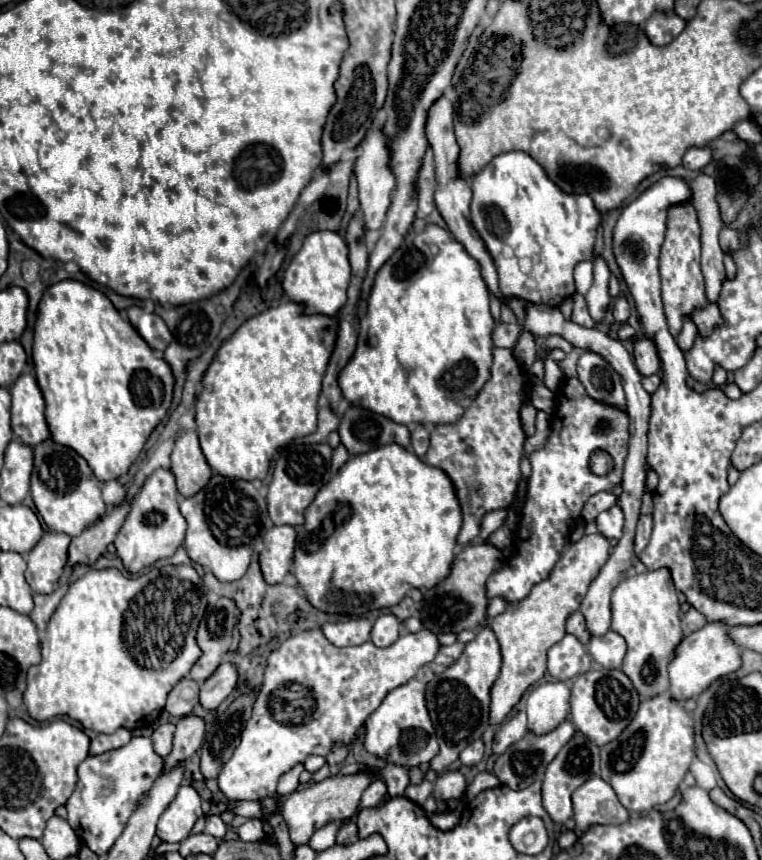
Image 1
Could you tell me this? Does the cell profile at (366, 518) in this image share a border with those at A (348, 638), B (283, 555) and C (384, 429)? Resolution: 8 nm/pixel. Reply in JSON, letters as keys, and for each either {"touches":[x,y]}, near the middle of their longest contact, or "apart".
{"A":{"touches":[357,616]},"B":{"touches":[294,549]},"C":{"touches":[381,445]}}

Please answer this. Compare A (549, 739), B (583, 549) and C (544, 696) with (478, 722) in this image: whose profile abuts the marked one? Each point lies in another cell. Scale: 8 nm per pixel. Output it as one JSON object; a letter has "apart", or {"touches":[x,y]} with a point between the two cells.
{"A":"apart","B":{"touches":[498,672]},"C":"apart"}

